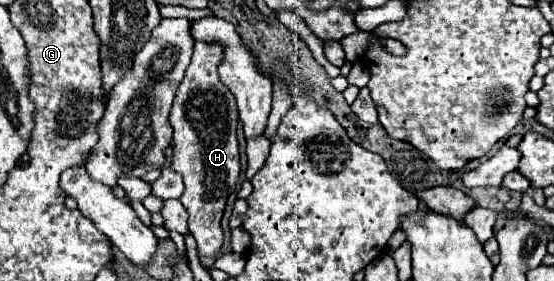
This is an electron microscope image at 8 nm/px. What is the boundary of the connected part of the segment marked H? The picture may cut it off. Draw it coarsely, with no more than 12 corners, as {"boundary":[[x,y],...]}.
{"boundary":[[219,43],[195,53],[171,107],[173,169],[199,255],[223,245],[239,177],[237,103]]}

